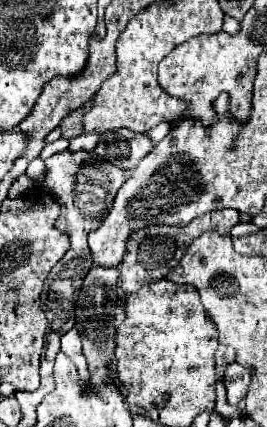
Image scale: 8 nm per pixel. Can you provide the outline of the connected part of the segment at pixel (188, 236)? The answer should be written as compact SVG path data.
M222 209L222 211L212 211L206 213L198 219L194 219L190 225L186 227L166 227L166 225L152 225L146 229L136 231L134 235L130 235L128 243L126 243L126 255L122 259L122 267L120 267L120 287L124 293L134 293L144 285L156 283L160 279L164 279L168 275L170 269L174 269L180 259L186 253L186 247L200 237L206 231L218 231L220 235L230 235L230 229L240 221L240 213L234 209Z

